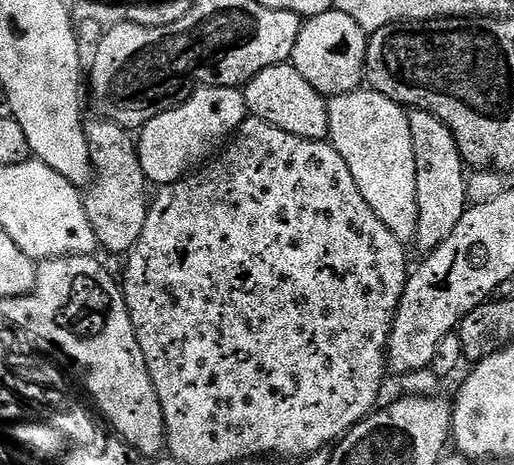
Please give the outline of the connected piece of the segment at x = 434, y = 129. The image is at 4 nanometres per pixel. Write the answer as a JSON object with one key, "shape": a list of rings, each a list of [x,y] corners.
{"shape":[[[421,109],[408,113],[411,135],[417,157],[417,194],[419,196],[419,221],[415,242],[424,251],[431,251],[446,241],[456,229],[468,209],[468,171],[457,145],[457,139],[448,125]]]}

